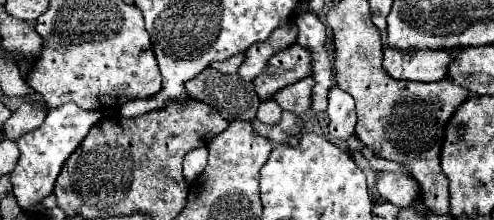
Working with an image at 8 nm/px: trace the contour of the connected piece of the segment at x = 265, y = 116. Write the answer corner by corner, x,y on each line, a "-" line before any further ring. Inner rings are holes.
264,100
256,114
256,118
264,124
276,124
280,120
280,116
282,116
282,108
274,100

